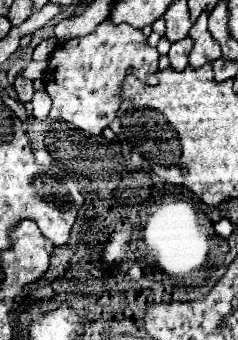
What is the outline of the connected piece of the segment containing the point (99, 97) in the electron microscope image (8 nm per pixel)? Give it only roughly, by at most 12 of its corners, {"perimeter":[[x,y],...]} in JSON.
{"perimeter":[[110,18],[48,60],[50,118],[102,134],[158,52]]}

